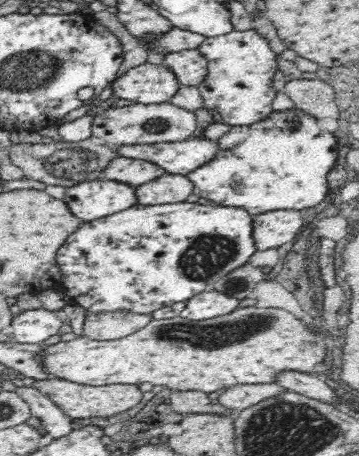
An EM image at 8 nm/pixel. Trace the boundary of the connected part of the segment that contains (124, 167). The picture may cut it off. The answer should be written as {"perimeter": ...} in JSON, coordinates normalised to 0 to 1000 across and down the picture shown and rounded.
{"perimeter":[[[337,342],[301,355],[273,393],[312,395],[315,399],[340,399],[354,408],[384,410],[460,379],[457,368],[421,355]]]}

